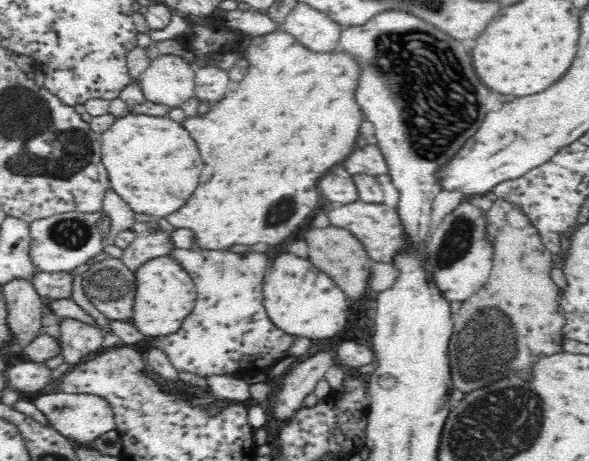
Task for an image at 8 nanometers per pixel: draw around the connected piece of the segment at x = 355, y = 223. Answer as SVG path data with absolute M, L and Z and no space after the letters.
M355 201L335 208L335 210L329 210L327 218L333 226L353 232L363 242L370 258L375 262L391 263L394 256L399 251L404 251L410 243L408 236L404 234L403 225L400 223L397 207L387 206L384 202L367 204L366 202Z

